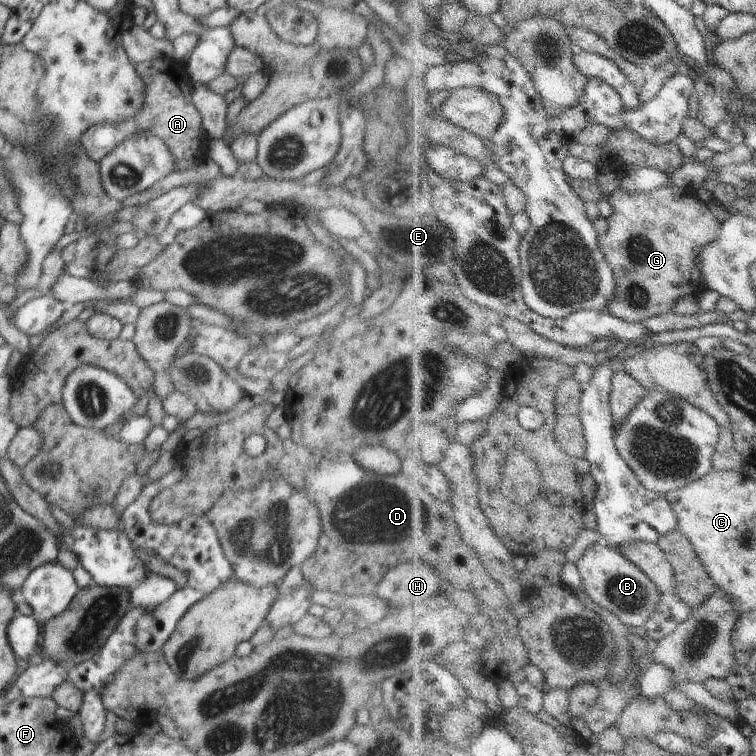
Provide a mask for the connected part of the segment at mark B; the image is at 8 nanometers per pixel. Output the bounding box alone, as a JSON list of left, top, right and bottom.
[579,542,663,627]

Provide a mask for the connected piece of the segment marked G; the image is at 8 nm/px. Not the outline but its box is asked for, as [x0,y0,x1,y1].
[601,186,724,323]

